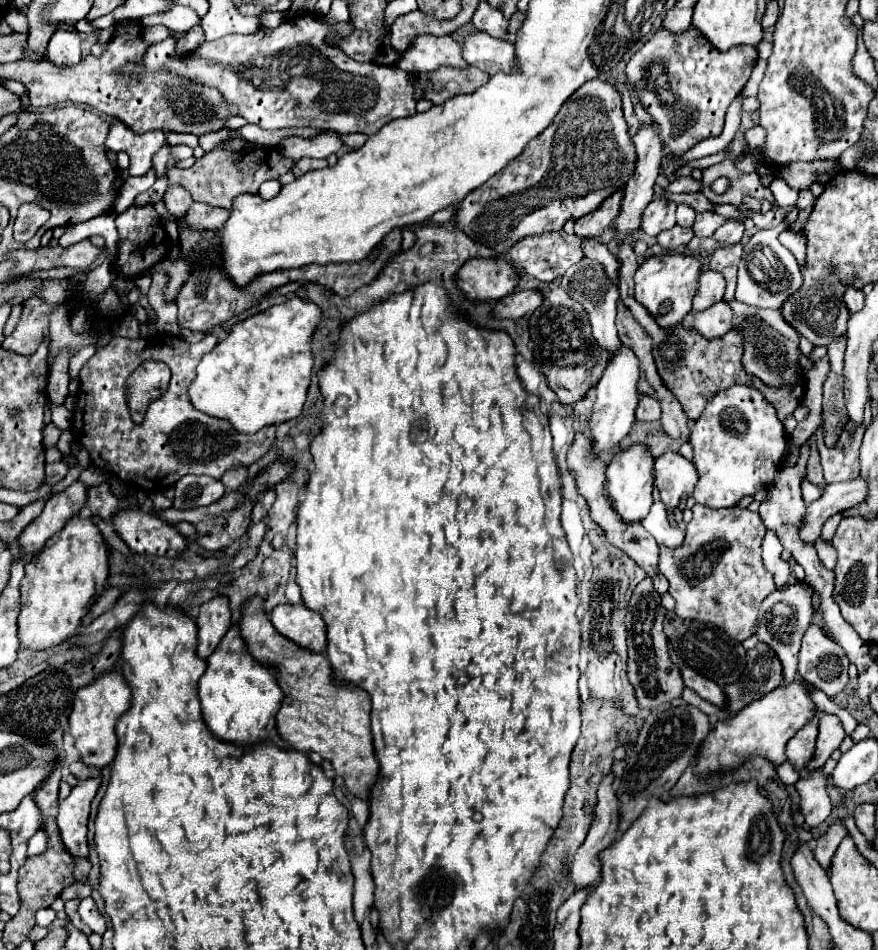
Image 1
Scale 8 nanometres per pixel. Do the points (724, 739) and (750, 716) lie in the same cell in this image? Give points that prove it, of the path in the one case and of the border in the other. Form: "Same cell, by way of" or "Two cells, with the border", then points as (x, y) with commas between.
Same cell, by way of (737, 730)

